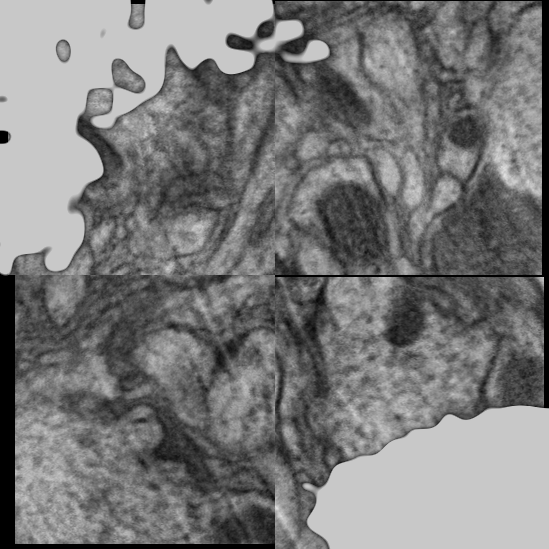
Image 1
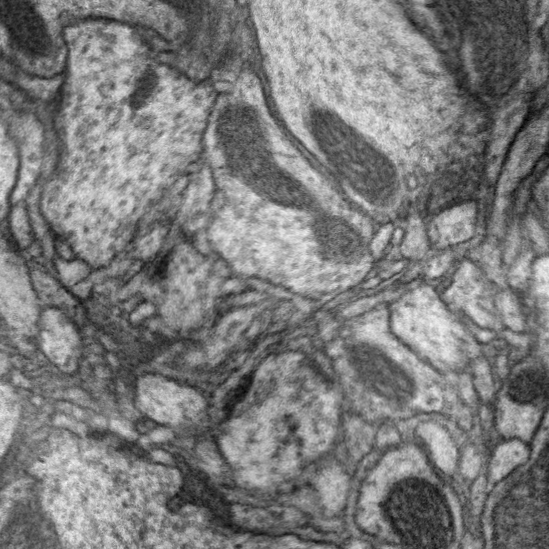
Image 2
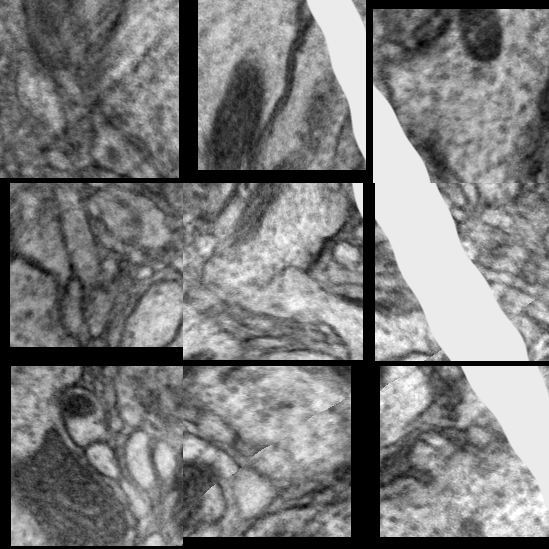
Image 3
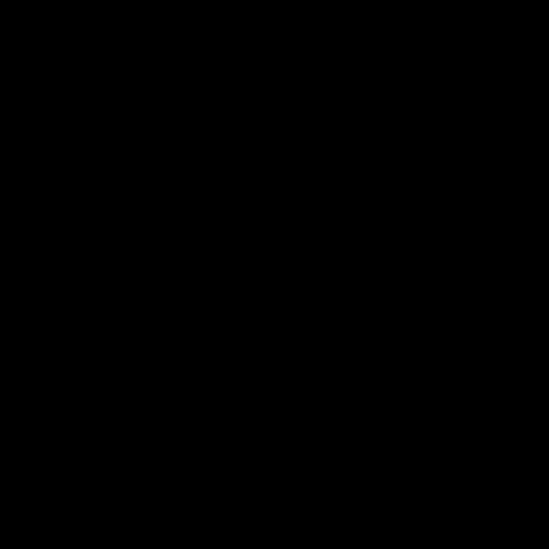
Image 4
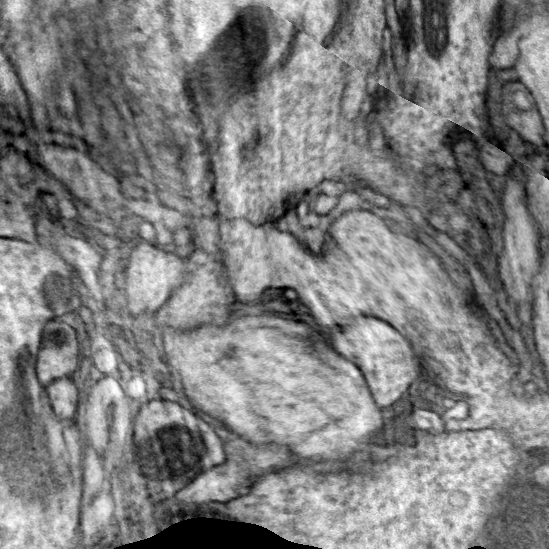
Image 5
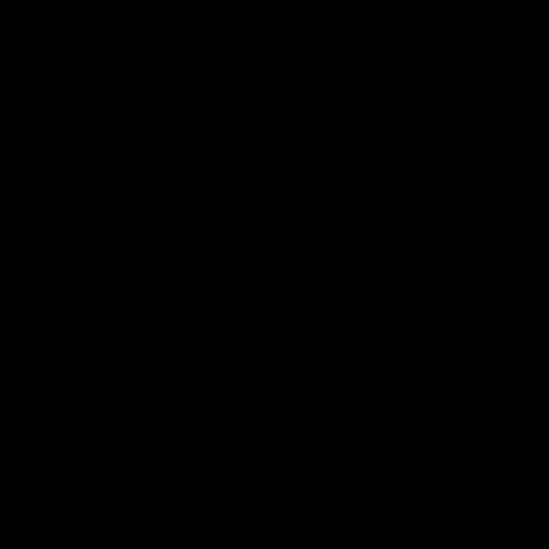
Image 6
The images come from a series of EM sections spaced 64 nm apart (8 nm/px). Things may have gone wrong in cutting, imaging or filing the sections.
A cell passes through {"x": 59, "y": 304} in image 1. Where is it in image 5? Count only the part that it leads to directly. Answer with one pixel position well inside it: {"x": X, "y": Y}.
{"x": 522, "y": 247}

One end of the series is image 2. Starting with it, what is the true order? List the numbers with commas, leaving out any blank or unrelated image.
2, 1, 3, 5

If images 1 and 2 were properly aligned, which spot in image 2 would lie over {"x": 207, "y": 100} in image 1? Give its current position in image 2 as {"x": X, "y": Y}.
{"x": 467, "y": 107}

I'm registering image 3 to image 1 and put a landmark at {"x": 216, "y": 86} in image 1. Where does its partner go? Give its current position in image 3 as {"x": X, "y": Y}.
{"x": 73, "y": 91}

